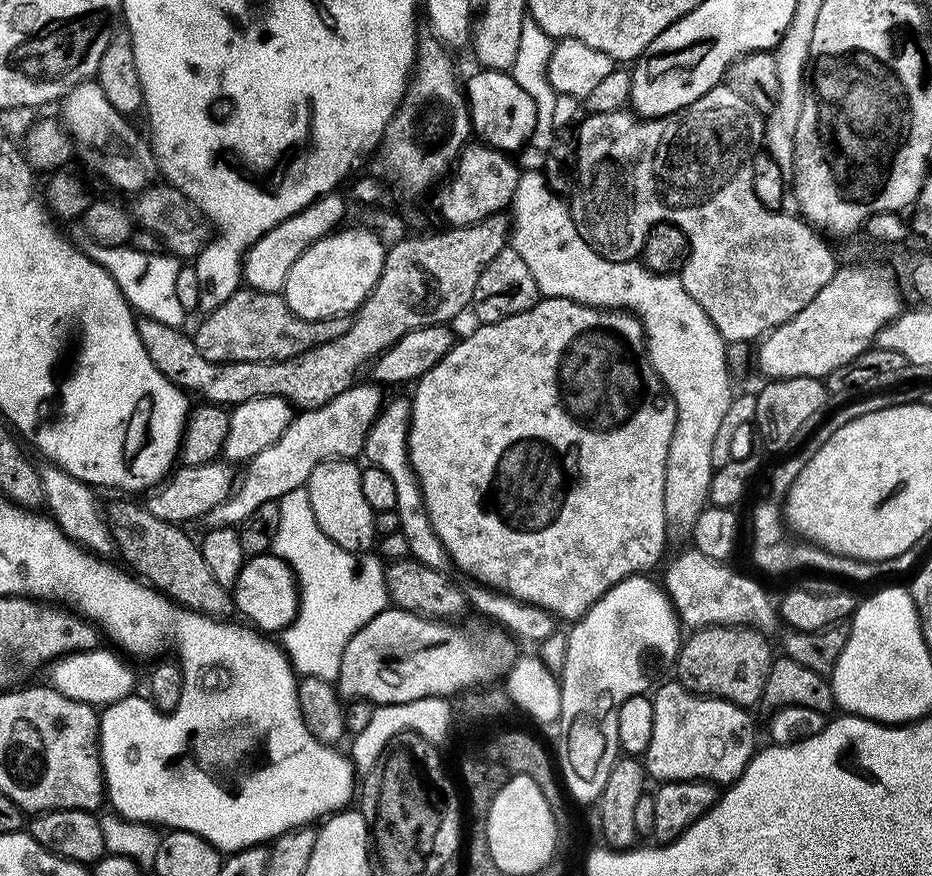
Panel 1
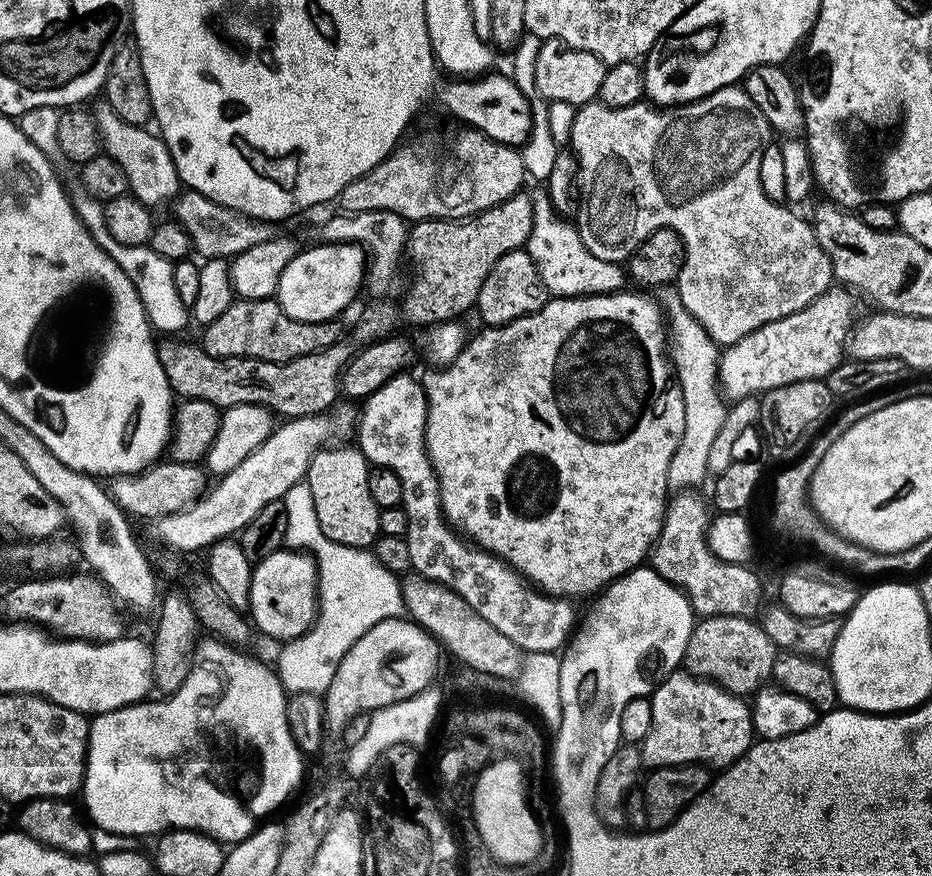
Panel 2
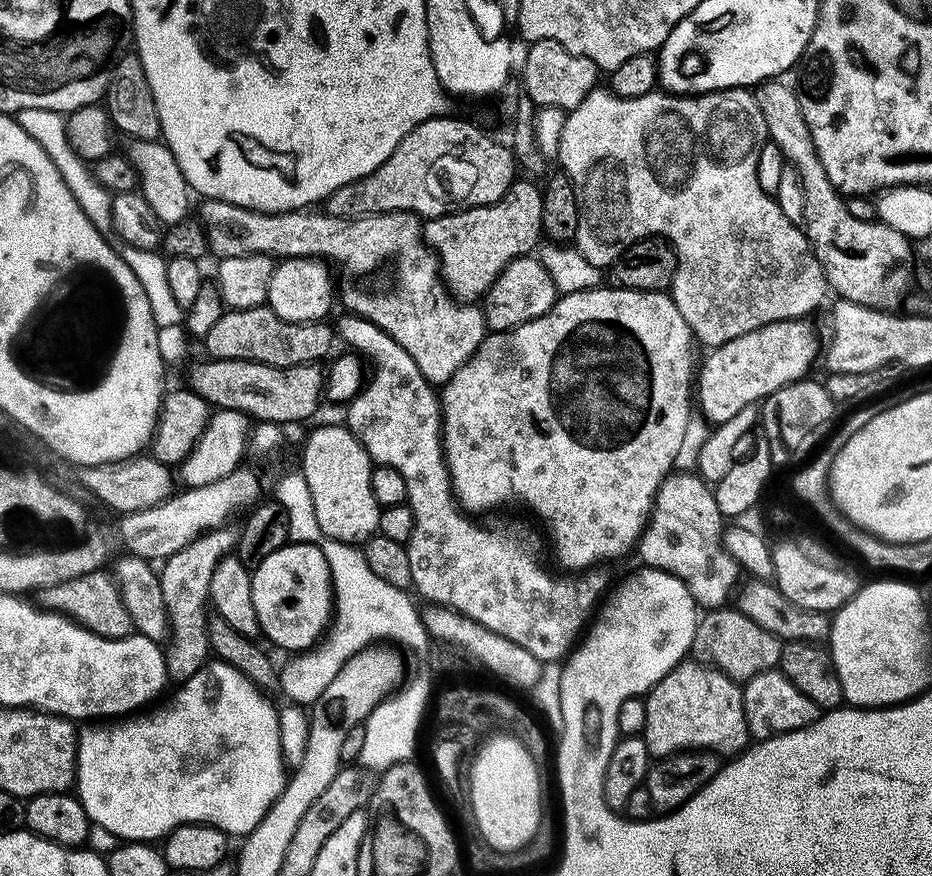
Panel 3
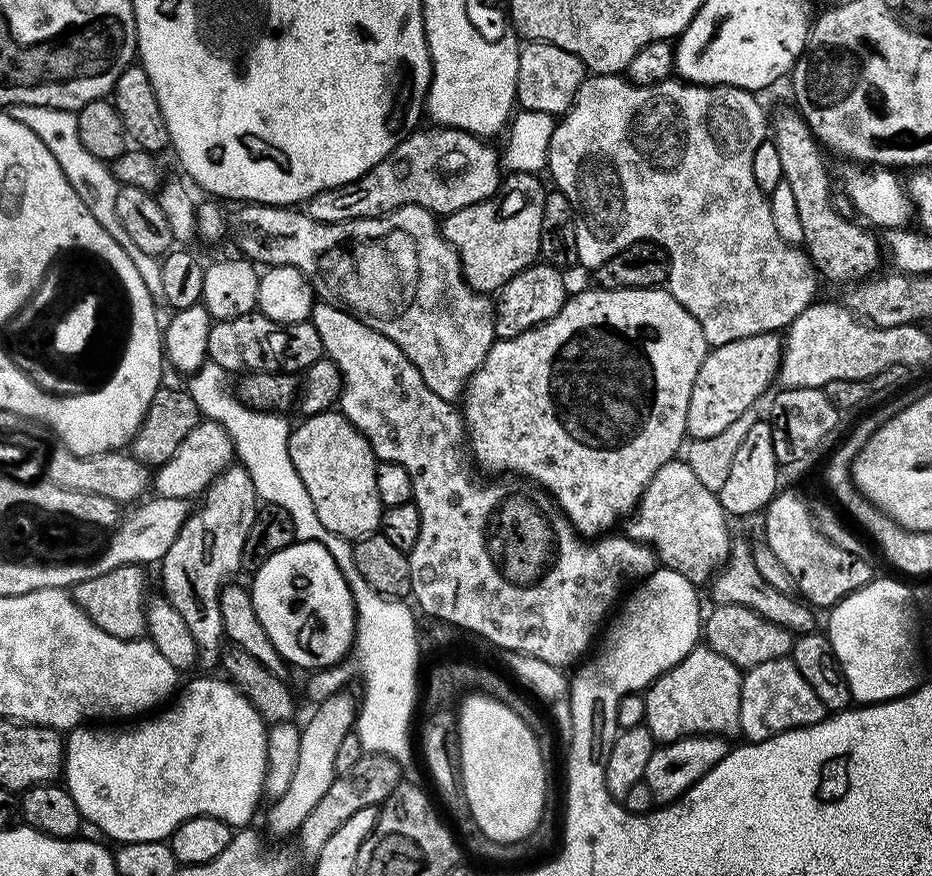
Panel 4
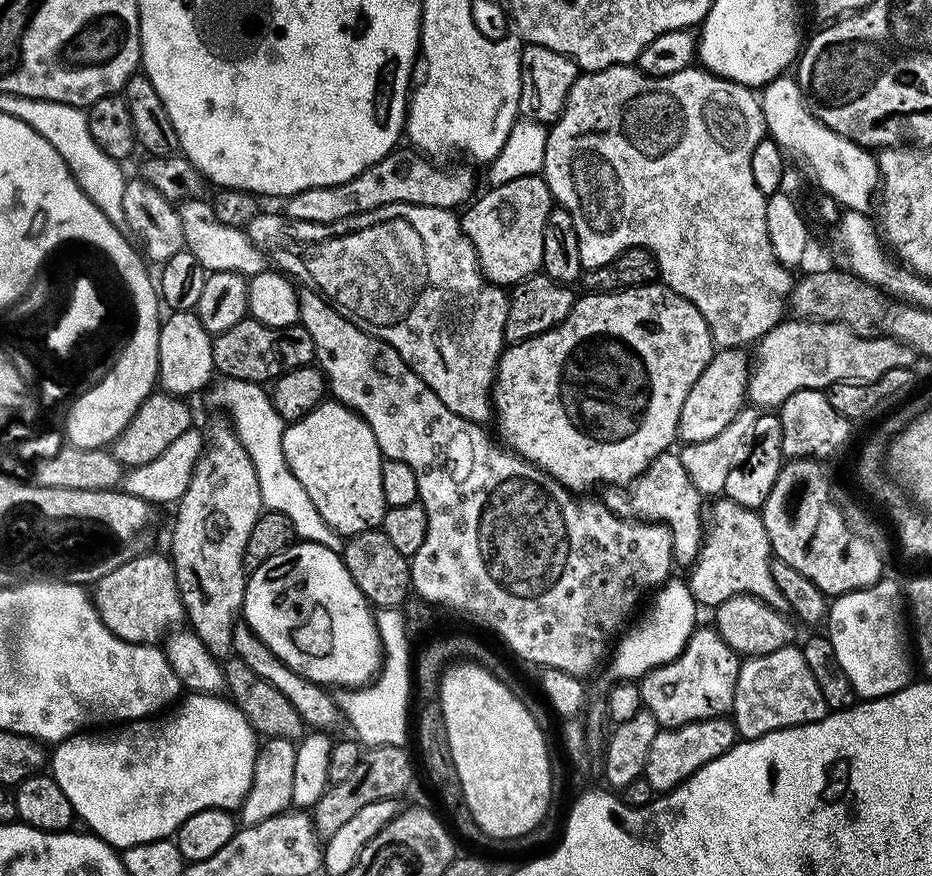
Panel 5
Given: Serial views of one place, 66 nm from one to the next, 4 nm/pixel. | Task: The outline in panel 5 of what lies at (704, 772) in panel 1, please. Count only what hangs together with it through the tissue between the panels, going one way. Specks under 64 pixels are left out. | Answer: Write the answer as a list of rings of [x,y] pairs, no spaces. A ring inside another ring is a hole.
[[[698,626],[690,634],[684,652],[676,660],[657,666],[638,680],[641,705],[647,712],[654,714],[660,728],[677,728],[686,726],[690,722],[709,720],[715,716],[728,716],[734,706],[734,690],[741,663],[741,657],[737,656],[734,650],[730,650],[730,646],[726,646],[722,634],[718,634],[714,626],[708,628]]]

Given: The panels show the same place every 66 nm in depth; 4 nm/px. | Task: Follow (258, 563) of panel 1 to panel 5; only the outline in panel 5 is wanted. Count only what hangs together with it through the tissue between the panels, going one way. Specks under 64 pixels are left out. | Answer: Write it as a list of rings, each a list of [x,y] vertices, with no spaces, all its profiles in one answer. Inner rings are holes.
[[[293,542],[286,550],[274,554],[258,570],[247,577],[244,586],[243,623],[254,630],[290,670],[302,674],[321,686],[339,686],[341,689],[367,685],[380,671],[381,645],[376,629],[376,618],[368,600],[354,586],[350,570],[346,570],[344,557],[328,549],[325,544]]]

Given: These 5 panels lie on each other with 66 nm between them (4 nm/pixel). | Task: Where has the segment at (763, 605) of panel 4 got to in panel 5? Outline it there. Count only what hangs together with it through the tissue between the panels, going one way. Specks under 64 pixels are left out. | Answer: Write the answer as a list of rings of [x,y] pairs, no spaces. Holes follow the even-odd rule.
[[[727,498],[717,499],[713,504],[716,505],[713,508],[711,505],[706,516],[704,544],[700,547],[698,558],[690,566],[689,572],[692,573],[686,576],[688,588],[692,591],[697,605],[704,608],[706,606],[708,610],[715,610],[719,604],[726,602],[726,598],[731,596],[753,596],[762,602],[766,602],[774,610],[785,614],[791,613],[791,603],[783,596],[782,590],[778,588],[778,583],[772,577],[774,553],[770,538],[766,534],[763,515],[755,508],[738,506],[738,502]]]

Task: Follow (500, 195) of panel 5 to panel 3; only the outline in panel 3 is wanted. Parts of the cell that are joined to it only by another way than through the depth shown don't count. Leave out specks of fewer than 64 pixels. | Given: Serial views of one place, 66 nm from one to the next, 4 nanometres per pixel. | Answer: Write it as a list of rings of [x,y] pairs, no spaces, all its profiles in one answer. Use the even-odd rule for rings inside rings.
[[[517,178],[498,202],[425,219],[422,224],[424,242],[436,253],[444,287],[463,303],[483,301],[502,270],[518,257],[529,255],[541,243],[542,204],[541,185]]]

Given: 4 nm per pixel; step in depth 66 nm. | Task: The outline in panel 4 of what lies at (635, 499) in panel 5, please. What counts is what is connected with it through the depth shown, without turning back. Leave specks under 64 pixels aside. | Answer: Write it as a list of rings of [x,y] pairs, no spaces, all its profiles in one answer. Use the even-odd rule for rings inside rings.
[[[687,459],[667,460],[658,474],[650,478],[646,490],[640,496],[639,512],[635,539],[651,546],[663,567],[677,571],[695,586],[707,585],[728,559],[729,517],[722,510],[719,495],[706,490],[706,486],[698,482]]]

